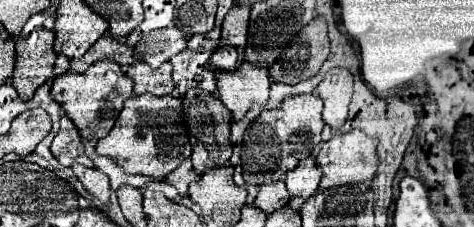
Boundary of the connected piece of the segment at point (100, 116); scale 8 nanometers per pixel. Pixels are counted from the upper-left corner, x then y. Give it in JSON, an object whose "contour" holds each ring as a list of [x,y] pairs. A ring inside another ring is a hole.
{"contour":[[[100,60],[92,64],[84,74],[66,72],[58,76],[52,84],[50,96],[66,110],[66,116],[76,124],[82,138],[98,142],[114,126],[124,100],[132,96],[132,84],[134,82],[120,70],[118,64],[110,60]]]}

